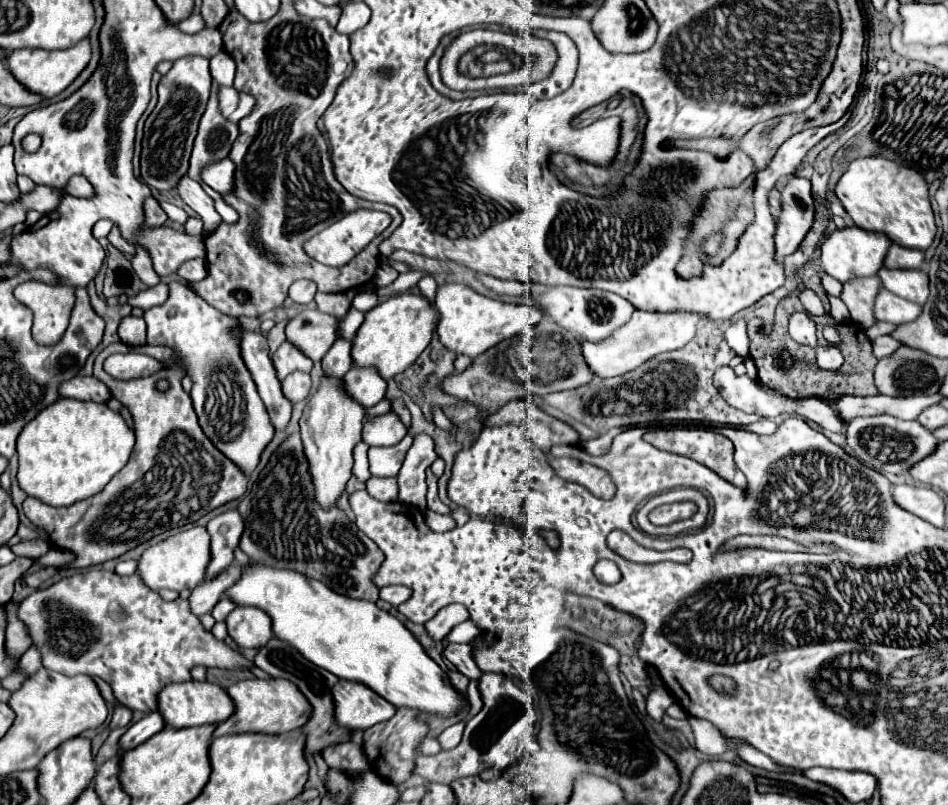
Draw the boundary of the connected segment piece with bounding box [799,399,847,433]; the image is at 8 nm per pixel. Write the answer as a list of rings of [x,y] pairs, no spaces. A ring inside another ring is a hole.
[[[803,399],[799,417],[809,419],[809,421],[817,423],[821,429],[827,429],[833,433],[845,433],[845,429],[847,429],[847,425],[843,425],[843,421],[839,421],[839,417],[835,417],[835,411],[829,409],[829,403],[825,403],[821,399]]]

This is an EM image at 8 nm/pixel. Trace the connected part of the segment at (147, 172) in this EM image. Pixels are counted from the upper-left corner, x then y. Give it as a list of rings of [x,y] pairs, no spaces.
[[[183,57],[177,59],[159,83],[159,103],[145,123],[143,153],[141,153],[141,179],[157,191],[175,189],[189,169],[189,157],[197,135],[199,119],[205,113],[211,91],[209,59]]]

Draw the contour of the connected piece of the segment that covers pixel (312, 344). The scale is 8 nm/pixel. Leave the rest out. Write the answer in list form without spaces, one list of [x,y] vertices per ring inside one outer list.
[[[303,309],[297,317],[287,321],[287,339],[299,349],[307,349],[307,355],[315,363],[315,375],[321,371],[321,359],[339,339],[339,319],[321,311]]]

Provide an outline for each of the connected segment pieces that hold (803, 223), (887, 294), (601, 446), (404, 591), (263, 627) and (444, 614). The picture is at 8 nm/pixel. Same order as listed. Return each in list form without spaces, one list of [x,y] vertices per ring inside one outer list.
[[[793,177],[781,189],[781,215],[777,219],[775,231],[775,259],[791,255],[803,241],[813,225],[813,195],[811,181],[803,177]]]
[[[881,289],[873,307],[873,315],[877,321],[872,327],[879,325],[879,331],[889,331],[887,333],[889,335],[898,325],[914,321],[919,317],[919,313],[921,313],[921,305],[915,305],[911,301],[893,295],[891,291]]]
[[[617,427],[617,429],[611,429],[611,431],[607,431],[605,435],[601,435],[601,437],[597,437],[597,439],[585,441],[585,443],[583,443],[583,449],[585,449],[589,455],[603,455],[603,453],[609,451],[615,435],[621,433],[621,431],[623,431],[623,427]]]
[[[387,585],[387,587],[381,587],[381,589],[379,589],[379,597],[381,597],[383,601],[391,603],[393,607],[405,603],[405,601],[409,599],[409,595],[411,595],[411,589],[403,587],[403,585]]]
[[[237,607],[225,619],[229,637],[241,649],[261,649],[271,637],[271,617],[259,607]]]
[[[447,605],[431,621],[427,621],[425,627],[435,641],[441,641],[441,637],[445,637],[445,633],[449,633],[455,625],[459,625],[467,619],[469,619],[469,615],[463,605]]]

